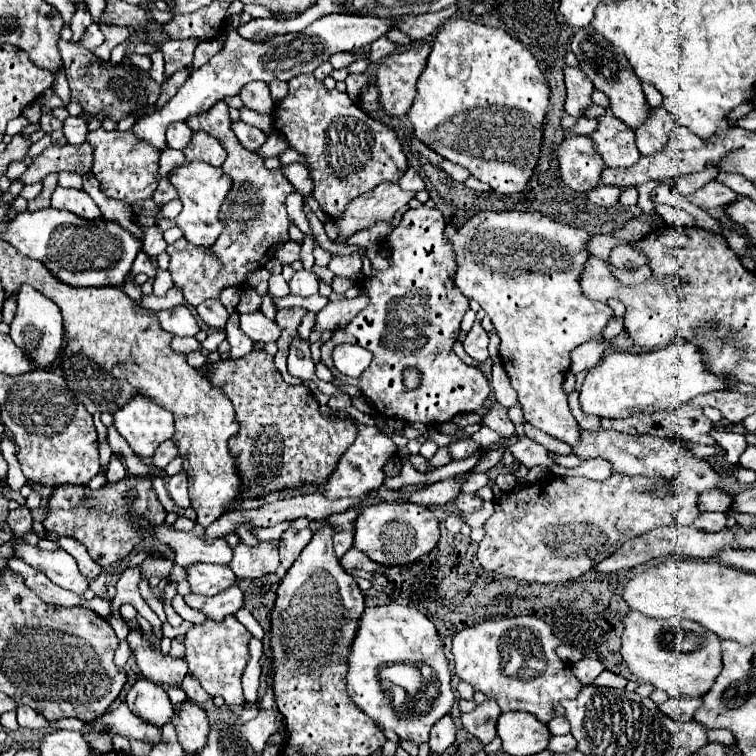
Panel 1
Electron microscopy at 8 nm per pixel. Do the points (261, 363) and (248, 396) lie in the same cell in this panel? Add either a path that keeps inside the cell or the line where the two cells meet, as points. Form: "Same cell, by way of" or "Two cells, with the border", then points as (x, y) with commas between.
Same cell, by way of (245, 372)

